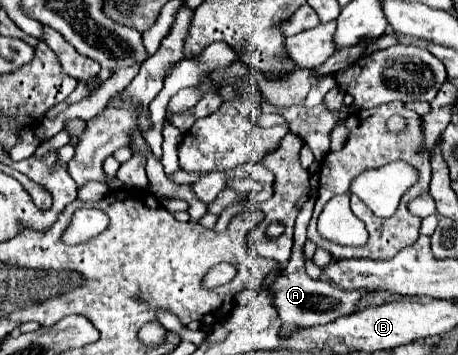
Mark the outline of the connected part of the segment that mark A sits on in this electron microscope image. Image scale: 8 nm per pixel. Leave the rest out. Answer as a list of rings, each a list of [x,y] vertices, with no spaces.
[[[314,196],[306,200],[302,206],[302,212],[296,218],[294,226],[294,248],[292,248],[292,258],[286,264],[286,270],[280,274],[280,278],[274,284],[274,306],[278,310],[278,316],[282,322],[292,324],[292,326],[318,326],[318,324],[328,324],[344,314],[350,314],[356,310],[356,304],[362,296],[368,296],[366,290],[352,290],[352,292],[342,292],[338,294],[336,284],[324,284],[320,280],[312,280],[306,270],[304,270],[304,242],[306,242],[306,228],[312,216],[312,206],[314,206]]]

